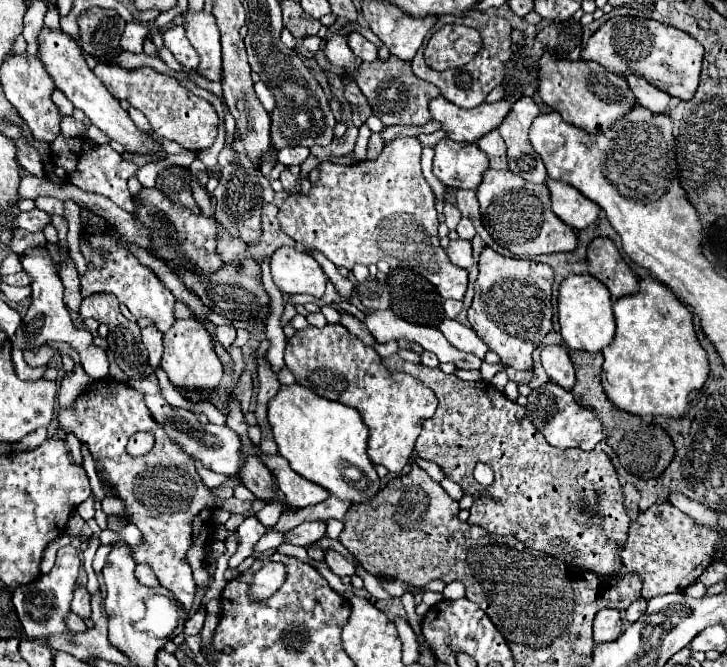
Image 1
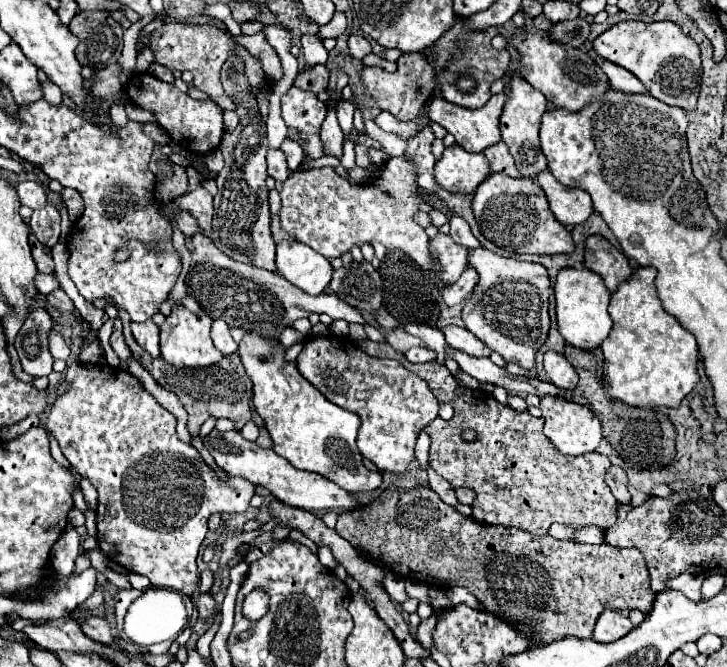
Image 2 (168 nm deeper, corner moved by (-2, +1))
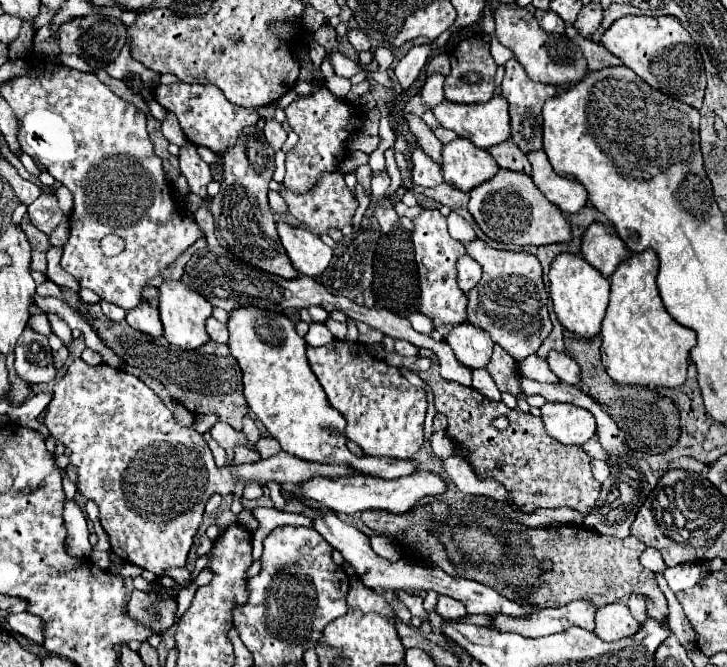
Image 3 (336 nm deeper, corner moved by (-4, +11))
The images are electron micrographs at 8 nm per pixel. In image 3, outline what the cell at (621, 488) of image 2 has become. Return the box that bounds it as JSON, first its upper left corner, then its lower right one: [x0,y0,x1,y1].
[591,460,611,482]

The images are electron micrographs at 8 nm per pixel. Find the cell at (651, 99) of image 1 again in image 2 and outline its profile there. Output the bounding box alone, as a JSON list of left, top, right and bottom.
[595,56,647,94]

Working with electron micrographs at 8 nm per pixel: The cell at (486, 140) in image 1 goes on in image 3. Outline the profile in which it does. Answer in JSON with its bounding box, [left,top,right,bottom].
[489,140,531,174]

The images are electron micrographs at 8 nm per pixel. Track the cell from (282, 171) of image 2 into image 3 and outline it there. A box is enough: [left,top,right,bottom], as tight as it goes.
[265,118,287,152]

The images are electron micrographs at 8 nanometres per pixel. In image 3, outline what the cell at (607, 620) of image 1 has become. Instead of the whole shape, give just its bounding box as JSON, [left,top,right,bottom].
[595,602,641,642]

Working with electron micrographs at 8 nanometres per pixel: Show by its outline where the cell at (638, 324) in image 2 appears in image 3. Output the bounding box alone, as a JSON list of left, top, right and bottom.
[601,250,697,388]

